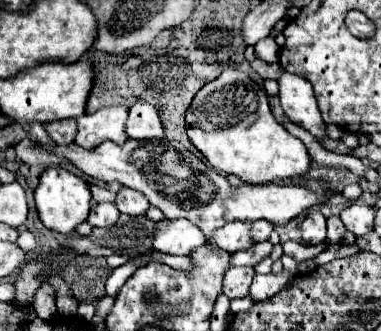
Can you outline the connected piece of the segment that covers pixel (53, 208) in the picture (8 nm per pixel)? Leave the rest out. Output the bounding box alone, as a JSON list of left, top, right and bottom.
[36,167,90,235]

